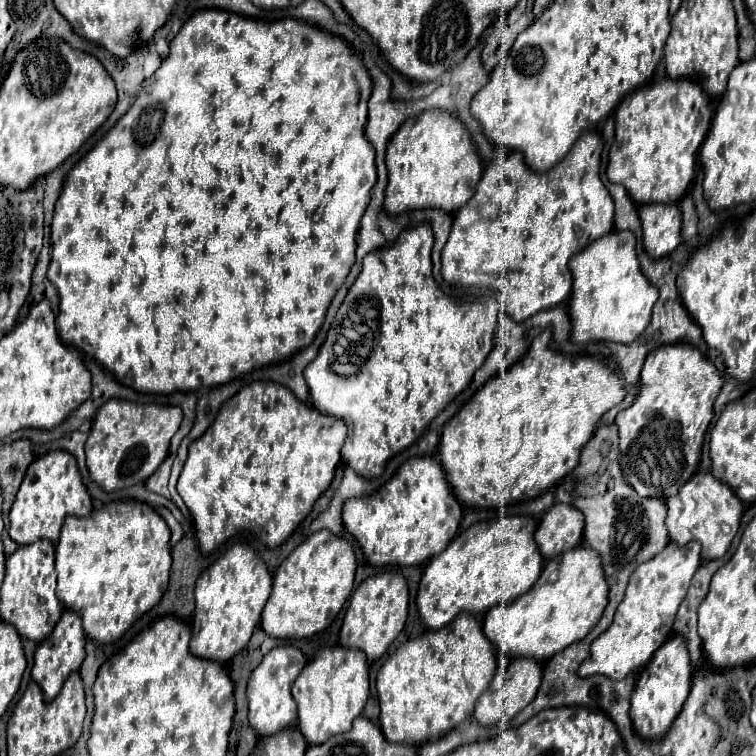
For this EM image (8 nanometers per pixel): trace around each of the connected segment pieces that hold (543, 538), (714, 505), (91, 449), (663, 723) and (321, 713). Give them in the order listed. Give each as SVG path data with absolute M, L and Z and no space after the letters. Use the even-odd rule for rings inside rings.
M555 504L549 508L535 532L535 542L543 558L559 556L583 540L583 514L571 504Z
M711 472L705 474L695 474L681 490L677 496L671 496L667 500L667 530L671 536L671 542L675 542L677 546L685 546L687 542L697 540L701 544L701 554L703 560L715 560L721 558L737 528L739 528L739 520L741 520L741 512L743 512L743 504L741 500L735 496L735 492L719 482L717 478L713 478ZM723 524L729 526L729 532L723 532Z
M119 398L107 400L97 410L85 442L91 480L95 480L107 492L145 482L165 460L165 450L169 450L169 440L177 432L181 418L183 412L179 406L135 404Z
M675 634L671 636L651 658L647 668L641 672L639 682L631 694L631 710L629 716L633 720L635 732L645 740L663 738L673 720L679 716L687 696L691 690L691 662L685 646L685 638Z
M341 646L321 650L293 682L291 694L297 702L297 728L307 738L309 746L323 744L327 738L351 730L351 722L363 712L369 698L369 672L365 654Z

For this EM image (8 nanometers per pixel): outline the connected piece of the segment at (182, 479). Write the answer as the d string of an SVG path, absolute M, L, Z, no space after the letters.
M275 382L245 386L221 408L209 430L189 446L189 456L177 482L177 492L195 522L201 554L213 552L243 530L253 532L269 548L283 544L311 512L315 500L329 488L335 466L341 460L339 450L345 436L347 424L343 420L319 414L315 408L299 402L289 388Z

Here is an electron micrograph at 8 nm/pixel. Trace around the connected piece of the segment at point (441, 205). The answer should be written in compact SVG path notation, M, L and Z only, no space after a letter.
M427 110L403 122L387 144L387 170L389 182L383 208L389 216L425 208L455 214L471 194L475 194L475 186L483 172L465 126L449 112L441 110Z

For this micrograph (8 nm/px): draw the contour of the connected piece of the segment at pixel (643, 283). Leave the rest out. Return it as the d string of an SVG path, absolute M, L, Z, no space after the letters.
M611 232L597 242L591 242L591 246L579 250L579 254L571 258L571 272L571 342L583 344L589 340L609 340L629 344L649 326L651 308L659 294L639 268L633 232Z

